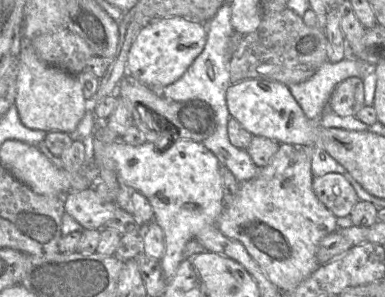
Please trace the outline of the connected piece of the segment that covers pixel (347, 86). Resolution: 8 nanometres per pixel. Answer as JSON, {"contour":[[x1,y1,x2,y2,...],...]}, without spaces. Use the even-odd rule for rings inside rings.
{"contour":[[350,77,340,82,330,95,328,111,341,117,355,116,364,106,363,80]]}

